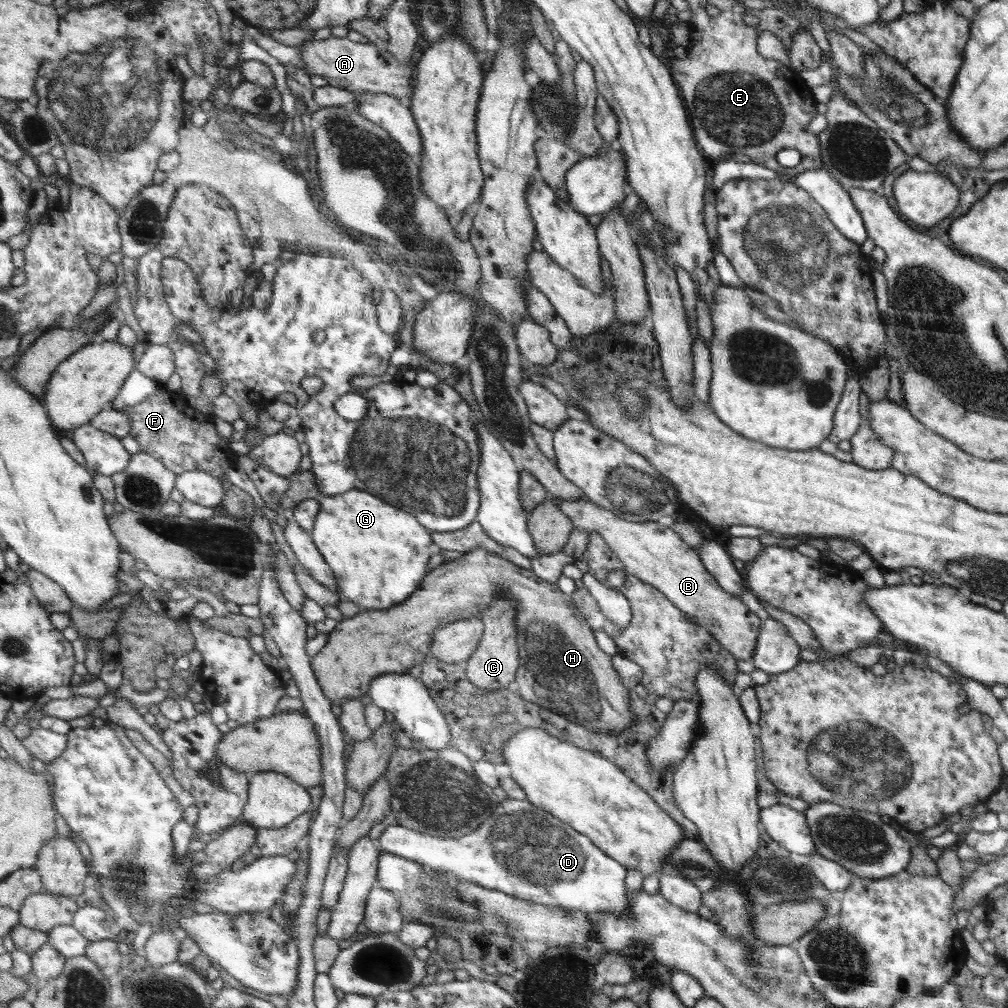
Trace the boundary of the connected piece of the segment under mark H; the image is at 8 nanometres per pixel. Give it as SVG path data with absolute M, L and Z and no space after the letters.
M481 548L472 549L467 553L463 553L461 557L455 558L447 563L444 562L435 569L432 569L432 572L428 574L428 578L424 578L424 586L420 586L420 590L416 590L416 594L412 594L402 605L393 606L388 610L361 610L361 612L353 618L343 619L341 622L338 622L336 628L334 628L328 636L326 647L322 648L322 651L310 660L312 672L314 672L314 676L316 676L316 682L318 682L320 690L322 690L322 694L324 694L334 706L342 706L343 702L347 700L360 700L360 697L369 692L368 688L371 686L371 682L374 678L382 677L384 672L392 672L392 664L396 666L396 672L410 671L412 666L422 664L431 653L431 645L435 640L437 629L442 629L442 627L452 622L482 617L491 607L491 604L499 598L499 594L505 592L505 590L507 590L507 594L511 594L511 598L514 598L515 602L518 603L518 614L516 614L516 616L517 628L519 630L520 668L518 673L516 673L515 682L516 684L520 684L520 694L524 694L524 698L528 698L530 702L540 702L540 706L548 706L548 710L556 710L556 714L560 714L560 716L570 716L570 718L568 718L570 722L578 722L578 724L582 724L582 726L584 726L586 730L590 730L590 732L600 730L600 732L614 733L627 730L630 724L633 723L632 718L634 716L628 703L628 692L626 692L626 688L624 688L624 684L622 684L622 680L620 680L620 676L618 676L618 672L616 672L616 668L614 668L614 664L612 664L613 656L604 654L604 652L598 648L598 644L596 644L596 640L594 640L594 634L592 634L592 630L588 628L587 620L583 618L583 614L573 602L571 595L562 593L558 586L538 578L531 570L518 567L516 564L512 563L512 561L504 559L500 555L494 555L486 549Z

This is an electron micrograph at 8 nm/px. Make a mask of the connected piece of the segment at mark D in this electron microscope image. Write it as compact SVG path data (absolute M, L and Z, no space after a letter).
M508 797L501 800L493 812L474 832L460 838L440 838L397 823L384 828L378 841L385 852L412 859L427 869L443 871L460 881L476 883L521 898L528 904L558 907L572 912L582 911L586 914L604 912L623 916L624 911L628 911L628 866L600 850L587 835L580 834L575 827L528 800Z

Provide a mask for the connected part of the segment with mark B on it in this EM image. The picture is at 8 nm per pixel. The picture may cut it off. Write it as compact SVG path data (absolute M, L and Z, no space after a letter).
M552 499L562 509L563 513L571 518L575 528L587 530L589 533L597 532L605 540L612 552L623 563L626 575L636 575L636 578L643 579L644 582L651 583L652 586L663 591L680 610L688 615L691 622L706 627L719 641L723 649L730 651L736 660L749 661L755 656L763 622L742 603L738 595L731 594L730 591L719 585L718 580L704 566L698 552L688 546L680 538L680 535L676 534L676 531L673 531L670 527L663 527L658 521L628 522L627 519L616 515L615 511L606 510L588 499L575 501Z

